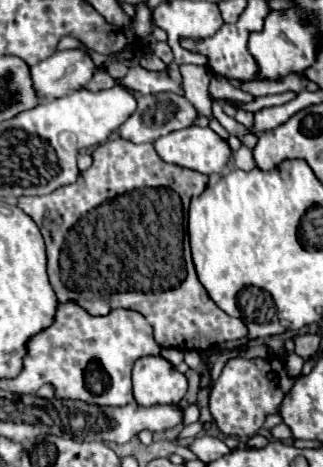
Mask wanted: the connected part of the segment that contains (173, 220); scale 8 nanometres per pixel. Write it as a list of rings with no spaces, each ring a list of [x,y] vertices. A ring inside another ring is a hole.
[[[116,138],[116,140],[108,140],[104,144],[100,144],[94,152],[92,152],[92,166],[84,172],[80,172],[78,180],[72,182],[72,184],[66,184],[66,186],[60,186],[58,190],[46,194],[46,196],[34,196],[34,198],[18,198],[18,206],[38,224],[42,236],[44,236],[44,242],[46,242],[46,256],[48,256],[48,278],[50,278],[50,286],[54,288],[56,292],[56,298],[58,302],[76,302],[80,308],[84,308],[88,314],[92,316],[104,316],[108,312],[112,312],[114,308],[126,308],[126,310],[134,310],[134,312],[140,312],[152,326],[154,330],[154,340],[160,348],[178,348],[182,352],[188,352],[188,350],[196,350],[196,352],[206,352],[214,346],[220,346],[222,342],[230,342],[230,340],[240,340],[240,338],[246,338],[248,336],[248,328],[244,326],[244,322],[240,318],[232,318],[228,316],[226,312],[222,312],[214,302],[212,298],[208,296],[208,292],[204,290],[204,286],[198,282],[198,276],[196,276],[196,270],[194,270],[194,264],[192,264],[192,258],[190,258],[190,248],[188,248],[188,242],[186,242],[186,216],[188,216],[188,204],[192,200],[192,196],[198,196],[202,194],[202,190],[206,188],[208,184],[208,176],[196,172],[196,170],[188,170],[188,168],[182,168],[182,166],[176,166],[176,164],[168,164],[164,162],[154,144],[132,144],[132,142],[126,142],[122,138]],[[170,194],[176,194],[180,198],[180,202],[174,202],[174,196]],[[124,256],[126,260],[132,264],[136,264],[136,272],[138,272],[138,284],[140,284],[140,290],[128,290],[124,292]]]

